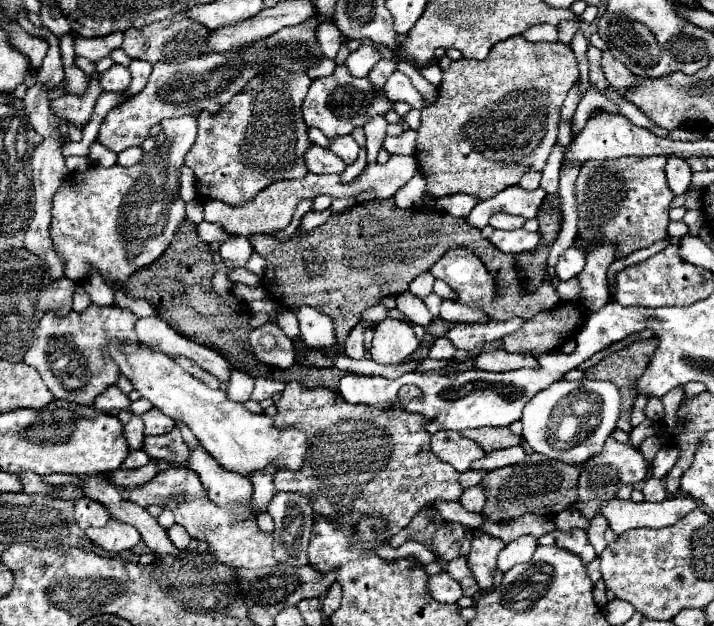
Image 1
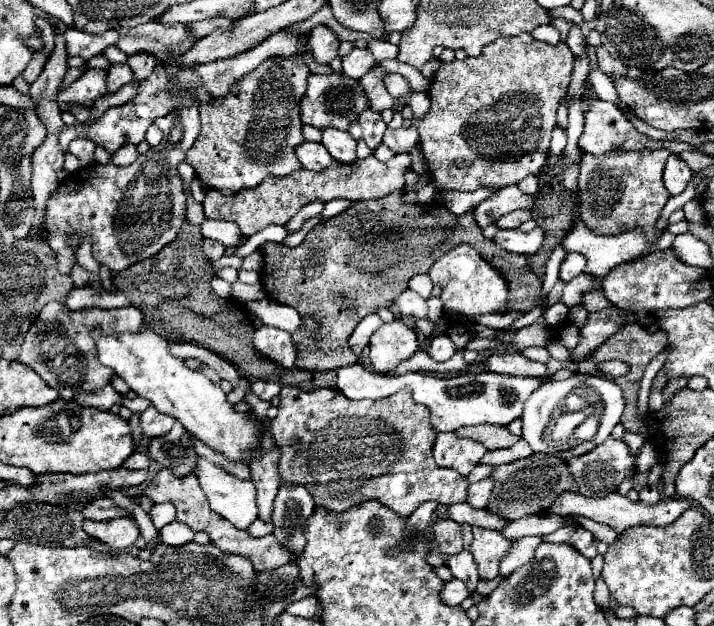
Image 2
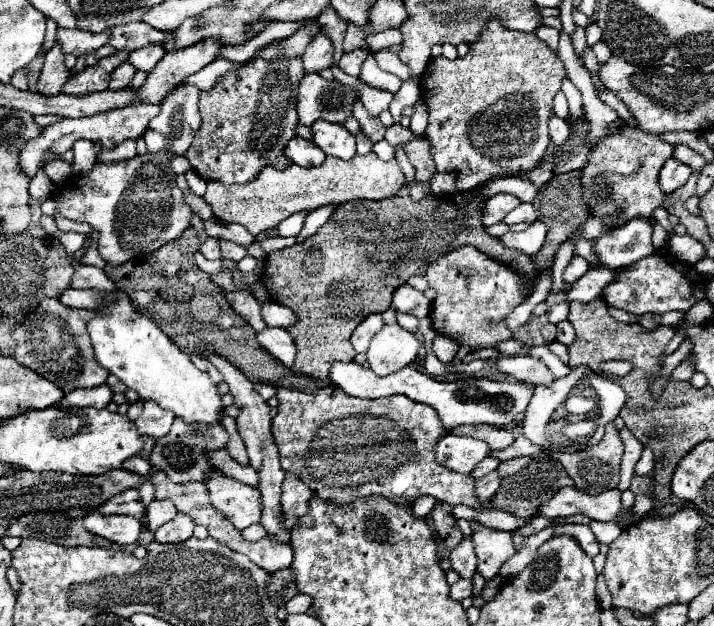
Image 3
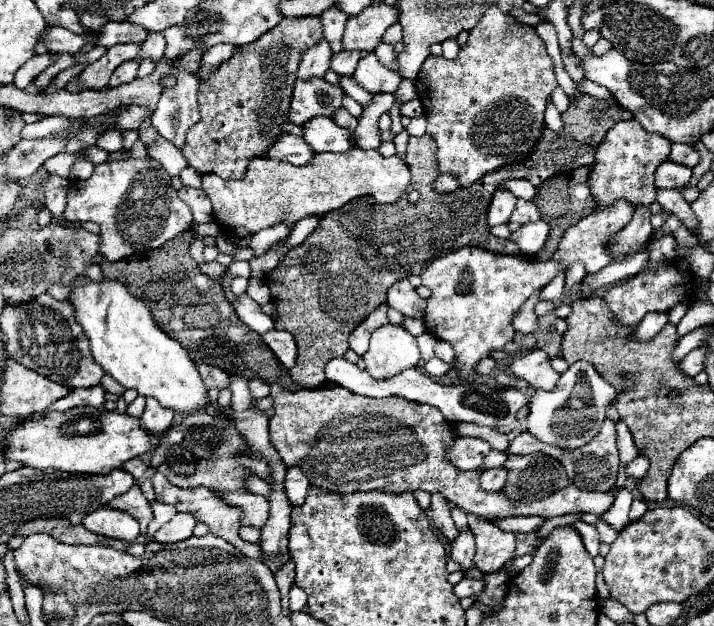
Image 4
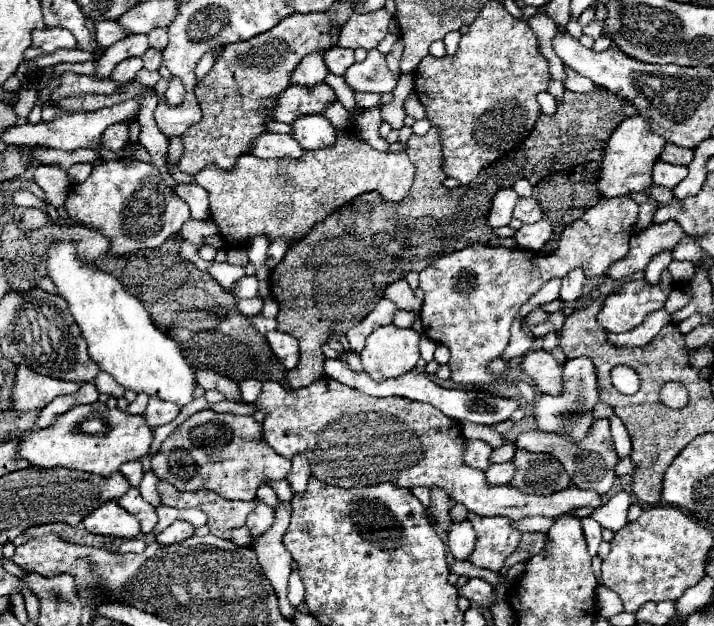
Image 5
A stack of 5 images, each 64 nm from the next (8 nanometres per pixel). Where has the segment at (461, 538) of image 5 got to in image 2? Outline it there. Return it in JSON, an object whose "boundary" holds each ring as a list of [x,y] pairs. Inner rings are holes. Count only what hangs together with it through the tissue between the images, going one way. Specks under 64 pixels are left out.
{"boundary":[[[462,550],[460,554],[450,556],[448,562],[446,562],[446,566],[450,568],[452,576],[458,578],[458,580],[462,580],[466,584],[468,592],[474,594],[476,584],[478,584],[478,572],[476,572],[476,562],[474,562],[470,550]]]}

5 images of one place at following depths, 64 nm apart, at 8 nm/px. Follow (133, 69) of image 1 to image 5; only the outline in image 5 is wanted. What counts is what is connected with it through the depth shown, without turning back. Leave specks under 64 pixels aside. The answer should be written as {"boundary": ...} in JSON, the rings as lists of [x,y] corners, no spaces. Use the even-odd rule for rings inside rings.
{"boundary":[[[156,28],[156,32],[148,34],[148,46],[154,50],[164,50],[168,44],[168,28]]]}

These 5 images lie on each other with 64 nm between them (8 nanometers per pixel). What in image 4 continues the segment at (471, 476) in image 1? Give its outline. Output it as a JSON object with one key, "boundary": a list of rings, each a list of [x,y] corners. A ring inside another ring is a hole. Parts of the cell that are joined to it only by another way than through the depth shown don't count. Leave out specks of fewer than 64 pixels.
{"boundary":[[[490,452],[490,454],[484,458],[484,464],[482,464],[480,472],[482,472],[482,470],[488,470],[488,468],[496,468],[496,466],[502,466],[506,458],[508,458],[508,456],[504,456],[504,452]]]}

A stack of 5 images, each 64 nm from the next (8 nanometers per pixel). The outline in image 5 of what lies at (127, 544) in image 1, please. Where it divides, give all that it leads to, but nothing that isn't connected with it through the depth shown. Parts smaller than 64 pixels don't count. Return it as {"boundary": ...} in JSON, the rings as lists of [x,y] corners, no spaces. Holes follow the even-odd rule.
{"boundary":[[[114,500],[108,504],[102,504],[92,514],[84,518],[84,526],[92,534],[104,534],[104,536],[116,536],[116,538],[136,538],[140,534],[138,520],[124,512]]]}

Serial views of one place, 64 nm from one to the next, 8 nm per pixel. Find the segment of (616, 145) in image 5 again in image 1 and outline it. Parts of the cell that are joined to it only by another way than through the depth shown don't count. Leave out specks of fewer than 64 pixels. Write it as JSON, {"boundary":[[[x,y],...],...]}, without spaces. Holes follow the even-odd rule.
{"boundary":[[[618,158],[618,160],[588,160],[582,164],[576,180],[578,200],[578,238],[592,244],[612,244],[616,258],[648,248],[666,236],[668,210],[674,194],[668,188],[664,174],[666,158]]]}

